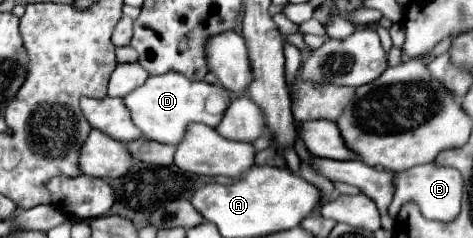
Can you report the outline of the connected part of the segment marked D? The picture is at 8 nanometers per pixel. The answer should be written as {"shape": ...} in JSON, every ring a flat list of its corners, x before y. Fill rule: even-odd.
{"shape":[[165,73,157,77,149,77,143,87,131,91,125,99,127,109,131,111,133,123,143,131,143,137,155,139,157,143,177,145,183,141,189,123,205,123,209,127,217,127,223,119,225,109,231,103,231,95,221,85,211,85,205,81,189,81,185,75,179,73],[209,97,215,99,215,111,211,113,207,107]]}

